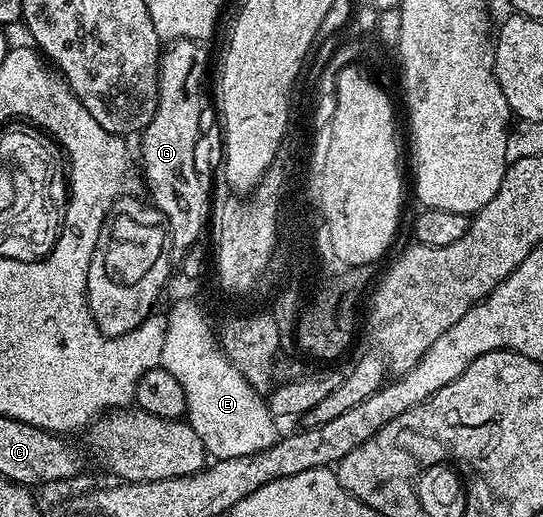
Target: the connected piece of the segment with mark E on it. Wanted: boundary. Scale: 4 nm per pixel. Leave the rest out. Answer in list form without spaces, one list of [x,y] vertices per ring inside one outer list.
[[[178,301],[168,309],[166,322],[168,335],[164,335],[161,368],[167,369],[184,389],[185,420],[200,435],[207,454],[214,459],[232,459],[272,447],[280,437],[279,422],[263,394],[230,364],[205,311],[194,301]]]

